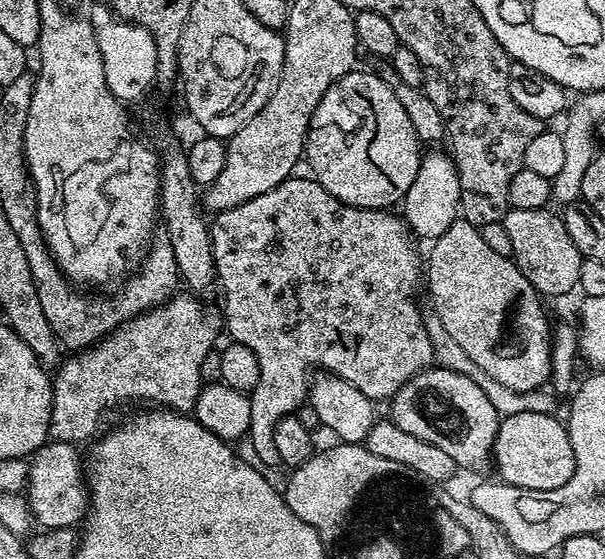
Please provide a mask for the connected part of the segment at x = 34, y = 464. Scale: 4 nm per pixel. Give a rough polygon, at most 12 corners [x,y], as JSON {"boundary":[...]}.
{"boundary":[[48,440],[29,459],[28,510],[43,529],[89,513],[73,442]]}

